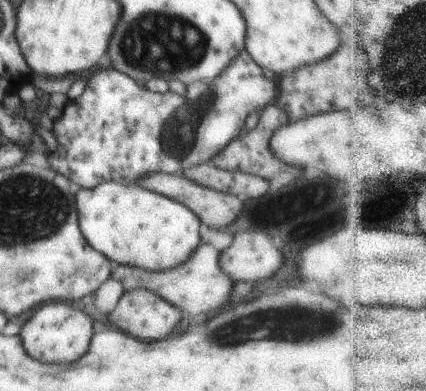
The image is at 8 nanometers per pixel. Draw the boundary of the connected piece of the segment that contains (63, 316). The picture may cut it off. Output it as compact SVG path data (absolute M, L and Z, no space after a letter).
M52 301L40 306L32 318L24 324L19 337L24 344L24 350L46 364L70 364L82 358L90 346L94 334L92 319L77 307L70 306L68 302Z

